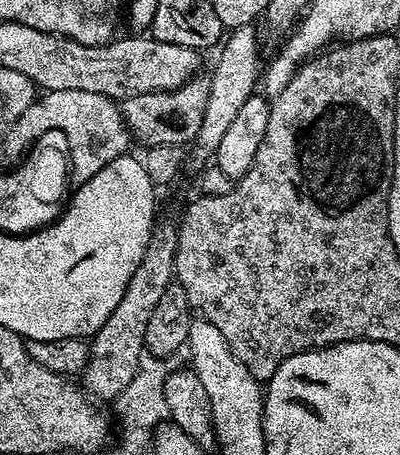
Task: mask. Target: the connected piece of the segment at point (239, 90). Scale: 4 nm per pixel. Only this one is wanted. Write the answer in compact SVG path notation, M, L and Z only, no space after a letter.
M253 26L233 28L225 36L221 44L222 52L218 55L218 64L214 67L214 75L209 78L210 92L208 105L204 109L204 121L200 121L200 131L196 133L192 144L192 159L198 165L206 165L213 160L216 149L220 149L220 140L236 118L236 112L248 101L250 95L255 94L260 83L260 63L258 67L258 35Z

